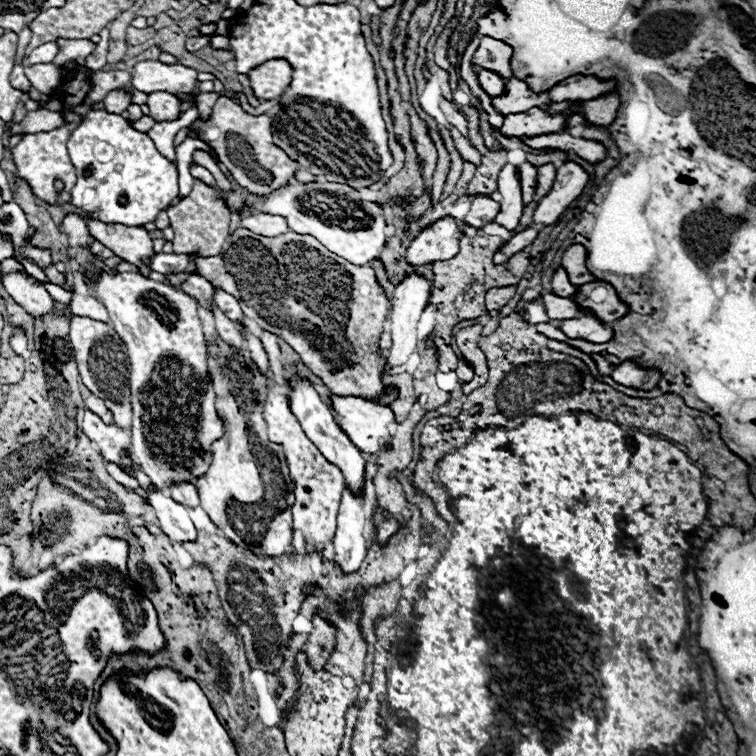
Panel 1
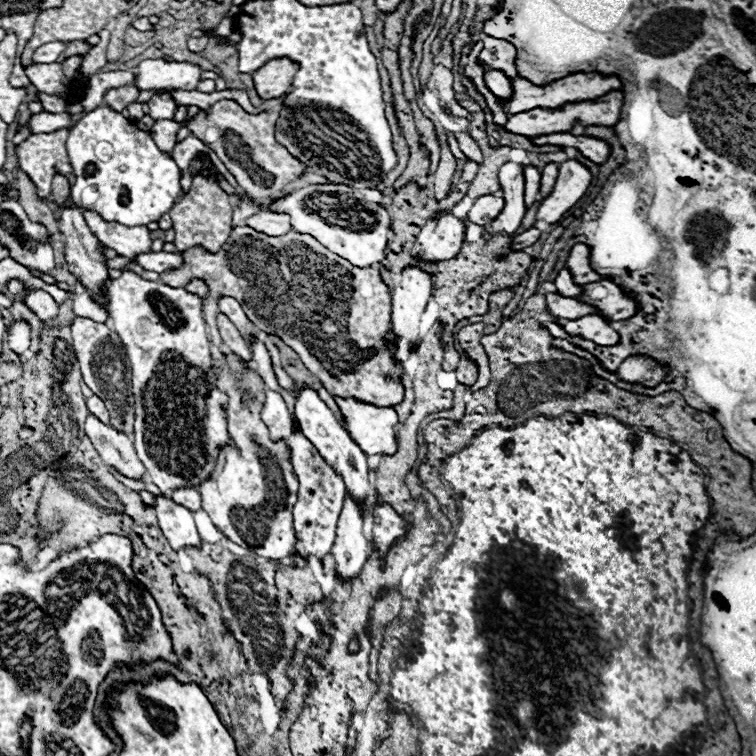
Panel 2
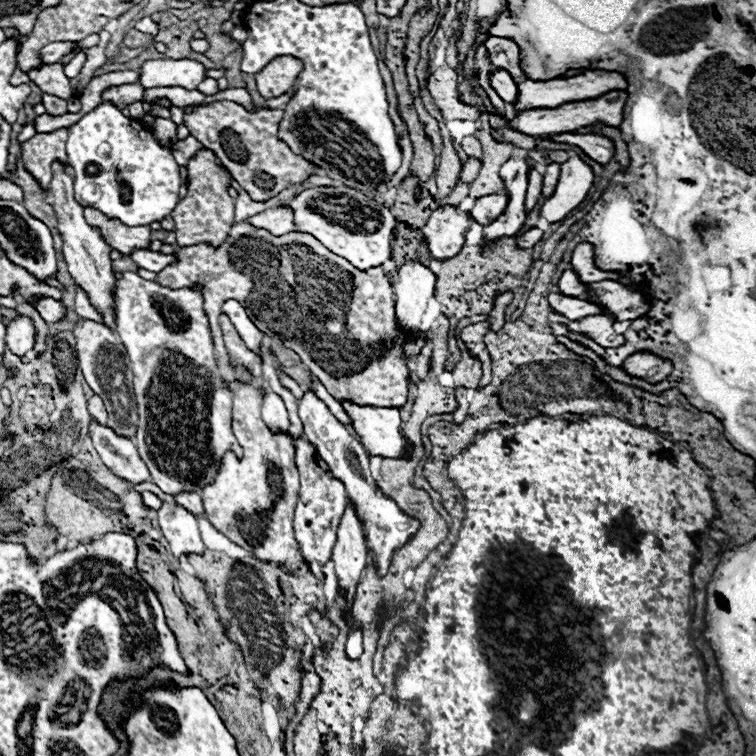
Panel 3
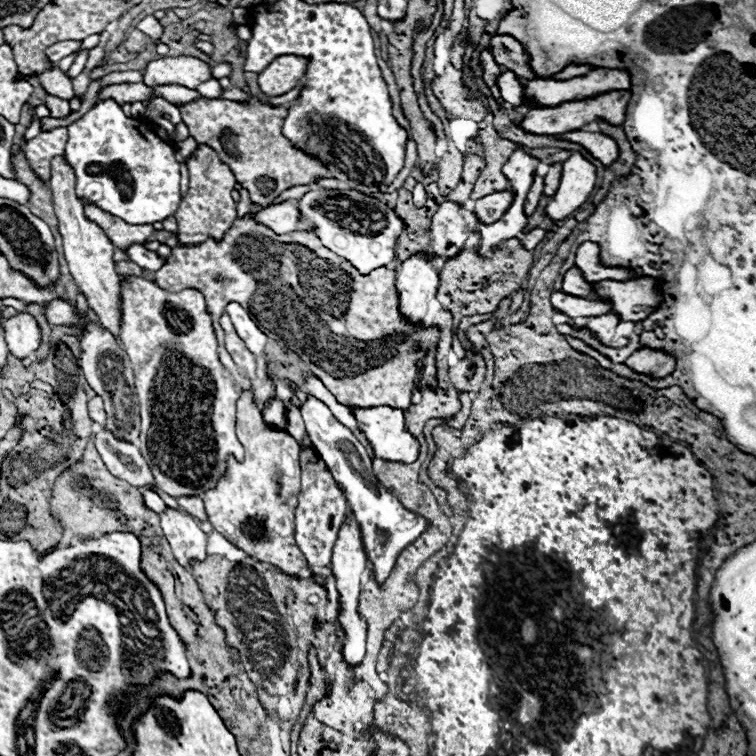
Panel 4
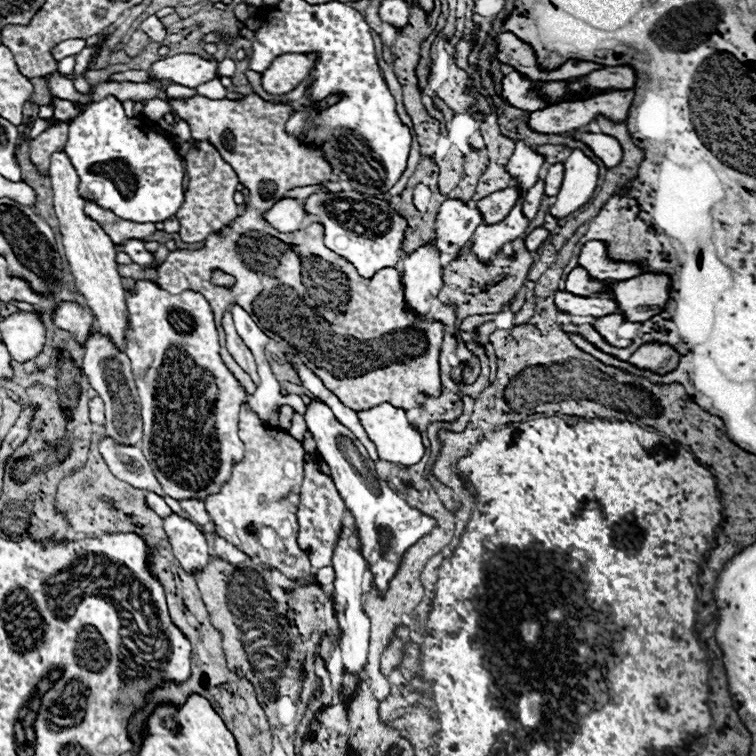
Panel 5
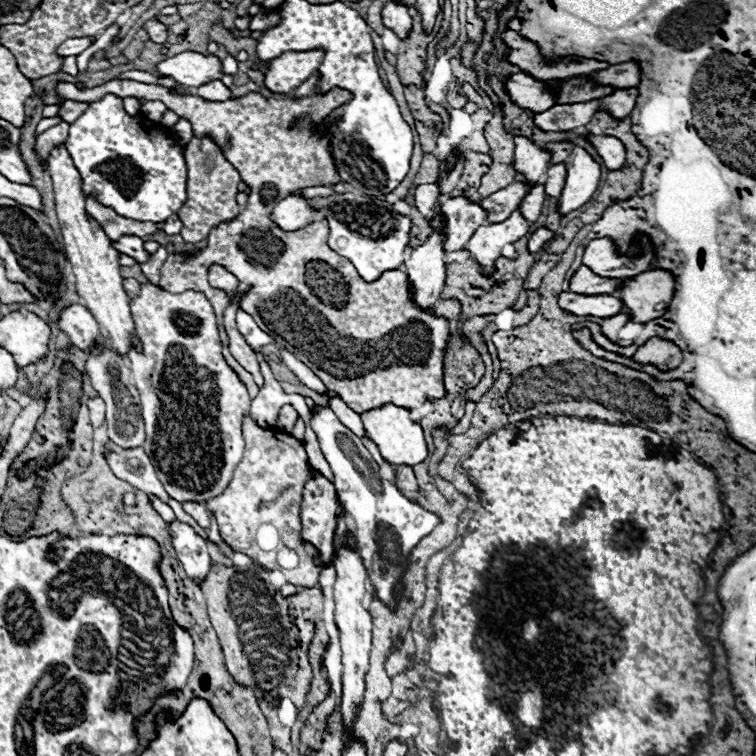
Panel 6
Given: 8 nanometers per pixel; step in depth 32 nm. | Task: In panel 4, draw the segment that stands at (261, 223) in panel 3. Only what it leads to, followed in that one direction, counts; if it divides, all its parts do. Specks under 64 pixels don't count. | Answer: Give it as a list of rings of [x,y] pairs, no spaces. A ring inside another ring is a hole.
[[[282,202],[282,204],[270,206],[270,208],[262,210],[260,214],[256,214],[254,220],[258,224],[264,224],[266,228],[270,228],[276,234],[288,234],[288,232],[294,232],[300,228],[298,210],[292,202]]]

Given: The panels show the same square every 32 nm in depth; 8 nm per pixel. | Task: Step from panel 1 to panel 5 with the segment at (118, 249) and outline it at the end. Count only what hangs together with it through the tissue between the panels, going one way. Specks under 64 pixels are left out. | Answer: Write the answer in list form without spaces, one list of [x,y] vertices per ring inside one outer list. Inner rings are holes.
[[[86,202],[84,212],[88,218],[96,220],[104,228],[104,232],[110,236],[110,240],[118,246],[124,244],[126,240],[142,240],[144,242],[146,236],[156,232],[156,228],[152,224],[132,224],[128,220],[120,220],[112,212],[98,208],[98,204],[92,204],[92,202]]]

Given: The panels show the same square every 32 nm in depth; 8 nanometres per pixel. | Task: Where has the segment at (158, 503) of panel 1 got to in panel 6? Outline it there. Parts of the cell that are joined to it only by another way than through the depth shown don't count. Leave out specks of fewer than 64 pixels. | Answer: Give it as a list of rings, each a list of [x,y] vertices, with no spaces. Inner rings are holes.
[[[174,518],[166,526],[168,526],[168,532],[172,536],[172,546],[176,550],[176,558],[180,560],[186,574],[190,578],[194,578],[196,582],[202,580],[210,568],[206,540],[200,534],[196,534],[196,530],[190,524],[180,522],[178,518]]]

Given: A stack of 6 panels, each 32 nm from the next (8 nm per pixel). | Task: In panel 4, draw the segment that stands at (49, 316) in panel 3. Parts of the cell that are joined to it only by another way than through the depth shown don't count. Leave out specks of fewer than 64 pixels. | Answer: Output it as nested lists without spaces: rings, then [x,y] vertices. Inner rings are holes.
[[[50,300],[44,308],[44,316],[50,324],[66,324],[66,326],[80,326],[88,322],[86,318],[80,318],[76,308],[66,304],[64,300]]]

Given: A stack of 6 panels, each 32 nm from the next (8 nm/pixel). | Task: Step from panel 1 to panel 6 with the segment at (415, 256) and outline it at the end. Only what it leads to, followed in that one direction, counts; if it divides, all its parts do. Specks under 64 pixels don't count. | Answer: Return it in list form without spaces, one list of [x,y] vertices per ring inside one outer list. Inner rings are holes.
[[[446,198],[442,202],[442,220],[446,224],[442,248],[444,252],[456,252],[464,248],[480,224],[486,224],[486,212],[472,200]]]

